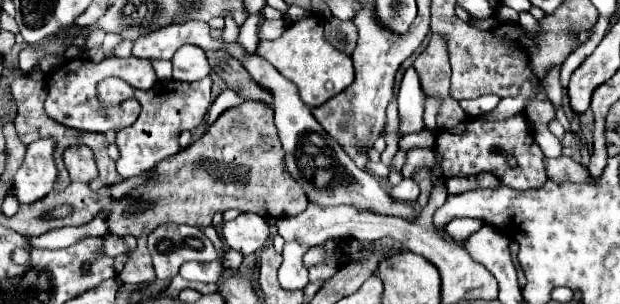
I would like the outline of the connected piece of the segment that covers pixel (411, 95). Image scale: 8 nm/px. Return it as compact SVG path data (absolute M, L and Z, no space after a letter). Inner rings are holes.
M407 70L401 82L399 92L399 118L401 118L401 132L411 134L423 130L423 104L425 96L419 84L415 70Z

